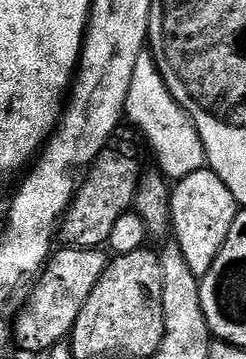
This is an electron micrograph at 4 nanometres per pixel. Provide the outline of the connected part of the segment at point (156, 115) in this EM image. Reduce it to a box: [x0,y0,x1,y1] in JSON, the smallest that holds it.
[126,50,207,182]

